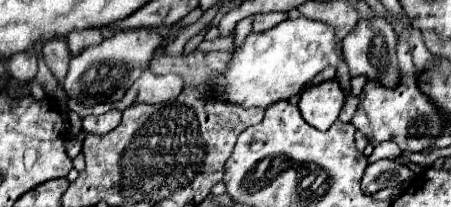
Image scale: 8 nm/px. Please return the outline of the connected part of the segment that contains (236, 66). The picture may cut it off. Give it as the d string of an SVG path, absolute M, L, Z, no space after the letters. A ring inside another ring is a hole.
M304 16L284 20L262 34L252 32L244 44L234 50L226 74L216 80L216 92L220 92L220 98L244 108L268 108L276 100L296 96L316 74L328 66L338 68L342 60L342 48L336 42L336 30L332 26L308 20Z

